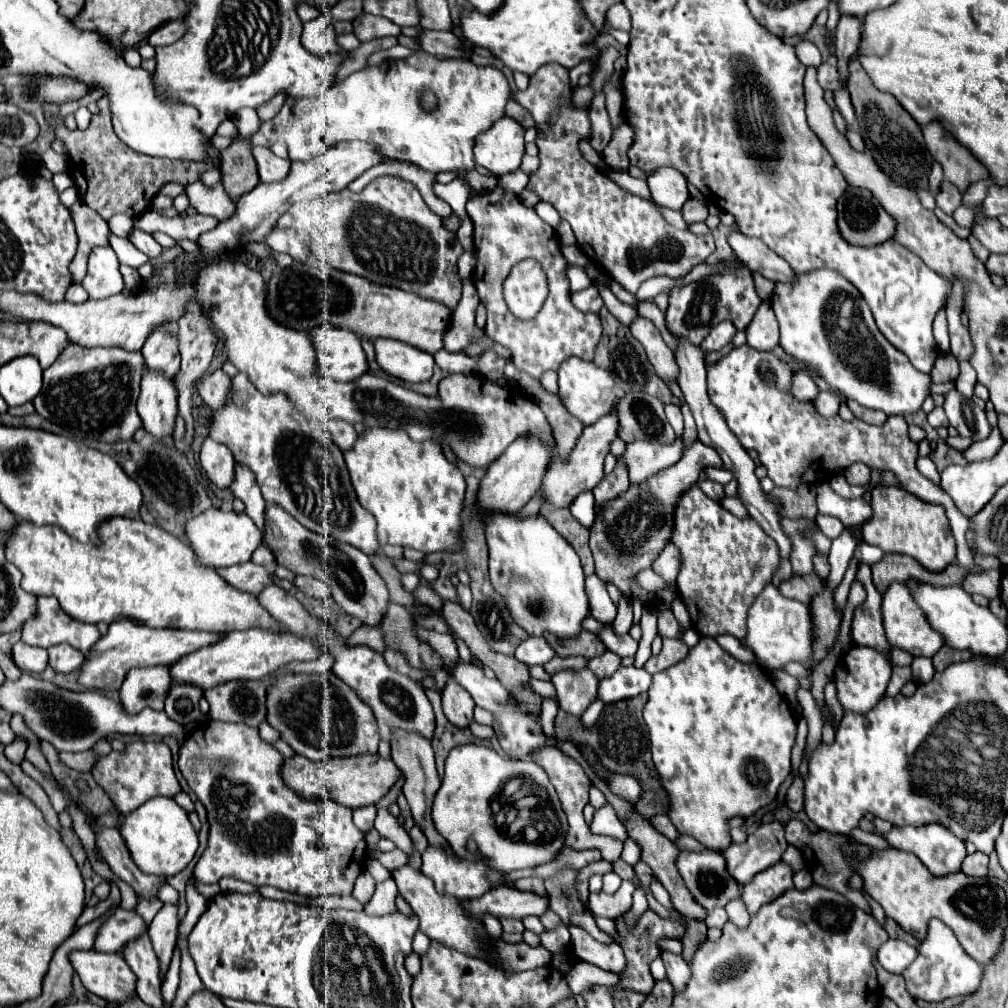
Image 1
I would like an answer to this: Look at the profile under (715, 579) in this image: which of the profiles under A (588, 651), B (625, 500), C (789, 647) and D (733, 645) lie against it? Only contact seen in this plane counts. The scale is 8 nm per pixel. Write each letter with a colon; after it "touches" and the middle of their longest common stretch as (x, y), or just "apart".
A: apart
B: touches (675, 510)
C: touches (749, 608)
D: touches (729, 635)

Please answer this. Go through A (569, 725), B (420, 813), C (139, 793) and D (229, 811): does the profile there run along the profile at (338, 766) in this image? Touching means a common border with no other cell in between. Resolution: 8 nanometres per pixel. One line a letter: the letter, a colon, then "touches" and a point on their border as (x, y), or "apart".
A: apart
B: touches (397, 766)
C: apart
D: touches (306, 797)

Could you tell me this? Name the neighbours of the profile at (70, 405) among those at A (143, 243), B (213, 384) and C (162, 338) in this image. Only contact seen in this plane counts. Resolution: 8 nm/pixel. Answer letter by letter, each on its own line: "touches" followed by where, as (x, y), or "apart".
A: apart
B: apart
C: touches (143, 357)

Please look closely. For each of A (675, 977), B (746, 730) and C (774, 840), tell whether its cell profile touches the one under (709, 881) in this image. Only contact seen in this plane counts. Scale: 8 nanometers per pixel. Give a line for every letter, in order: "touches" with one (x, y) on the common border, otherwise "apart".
A: apart
B: touches (713, 850)
C: touches (730, 873)

